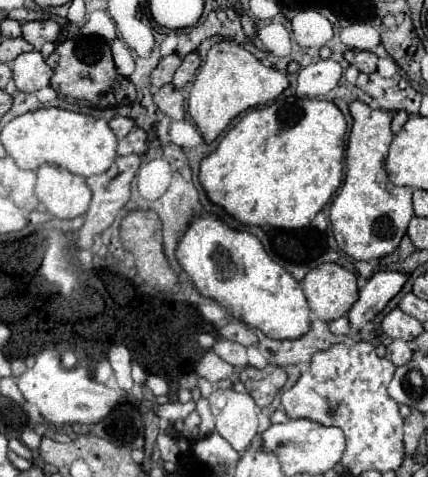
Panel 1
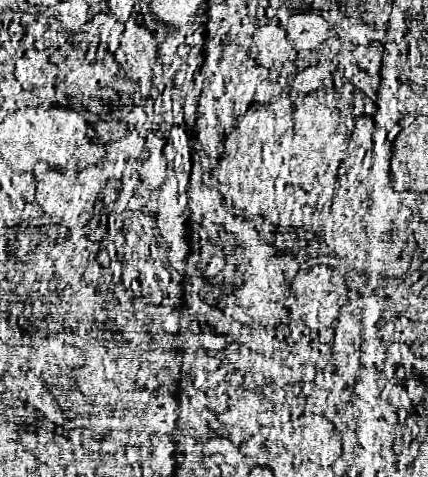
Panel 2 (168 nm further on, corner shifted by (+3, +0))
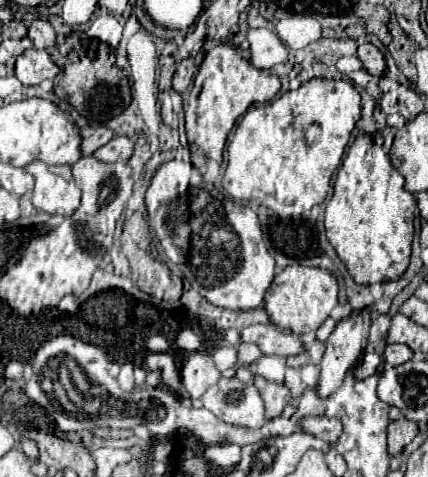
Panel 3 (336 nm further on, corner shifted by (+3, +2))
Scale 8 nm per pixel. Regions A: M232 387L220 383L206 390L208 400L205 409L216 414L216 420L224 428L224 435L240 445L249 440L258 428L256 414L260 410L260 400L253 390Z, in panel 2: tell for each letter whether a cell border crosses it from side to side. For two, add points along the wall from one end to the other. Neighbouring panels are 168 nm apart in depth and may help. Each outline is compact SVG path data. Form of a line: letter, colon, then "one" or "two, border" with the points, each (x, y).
A: one

